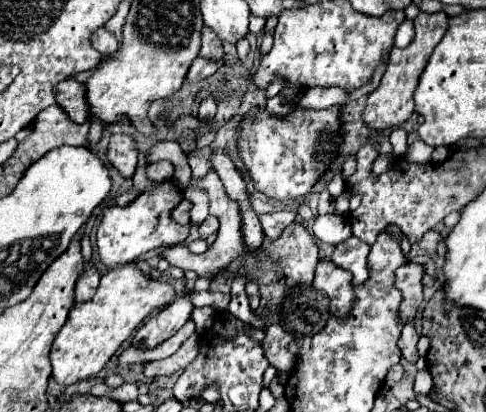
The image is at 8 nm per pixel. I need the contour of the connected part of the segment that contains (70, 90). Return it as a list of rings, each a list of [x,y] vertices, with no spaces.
[[[66,79],[60,83],[58,89],[58,105],[68,113],[68,117],[76,123],[90,121],[90,109],[84,109],[86,103],[86,87],[84,83],[78,83],[74,79]]]

